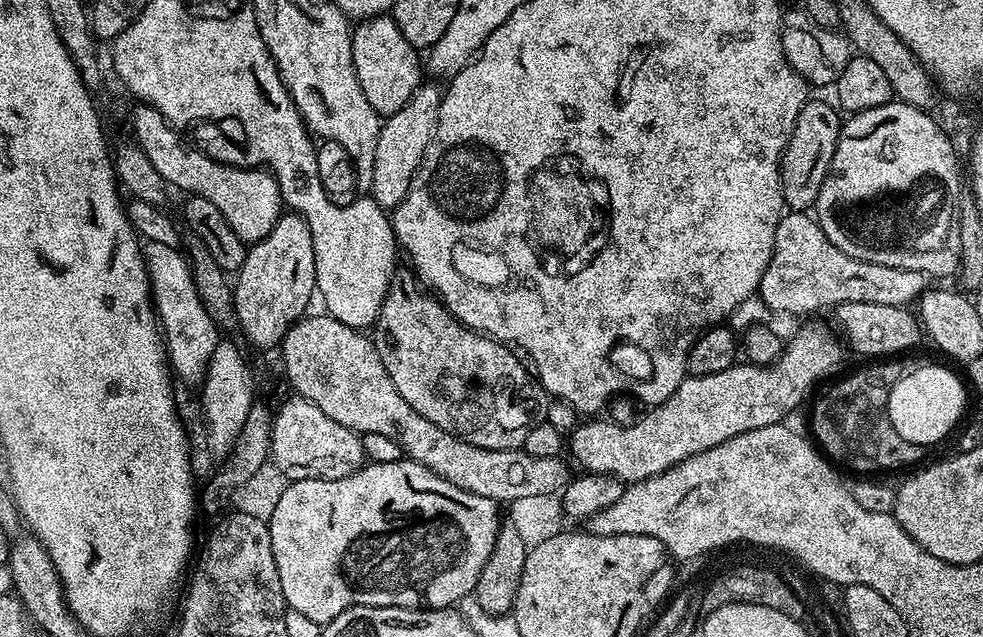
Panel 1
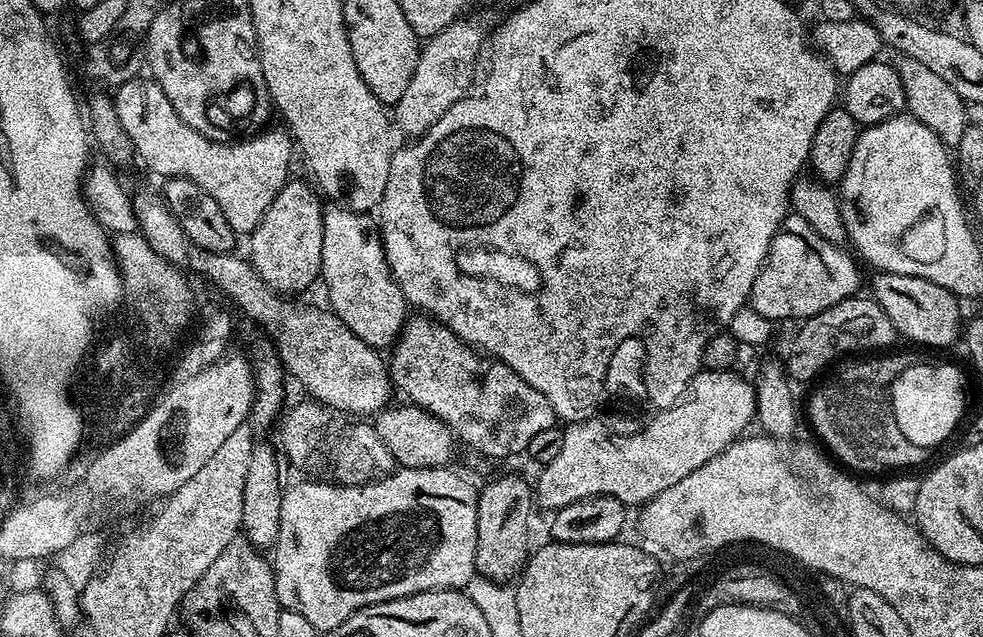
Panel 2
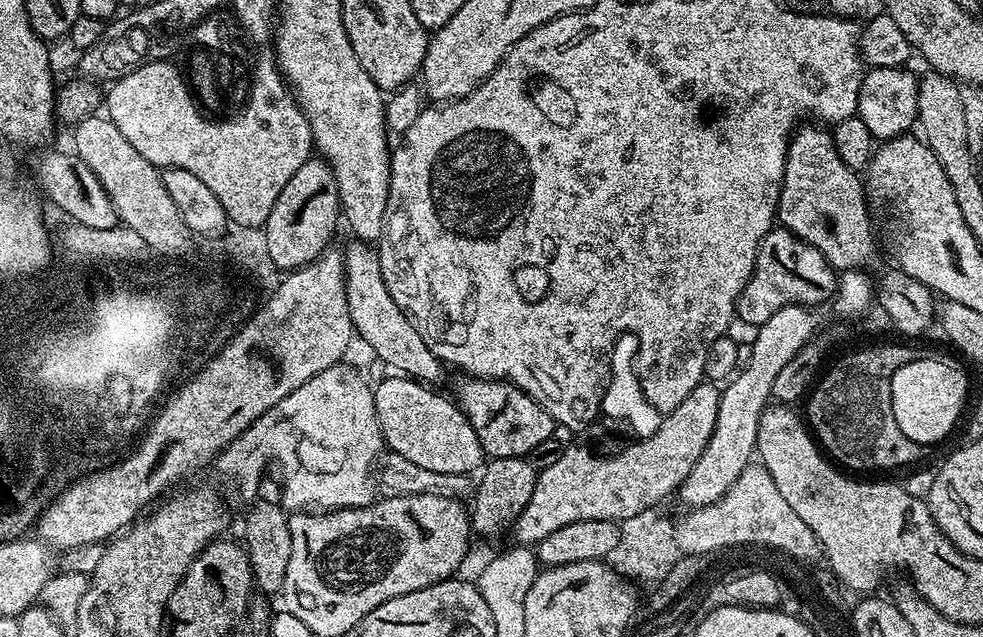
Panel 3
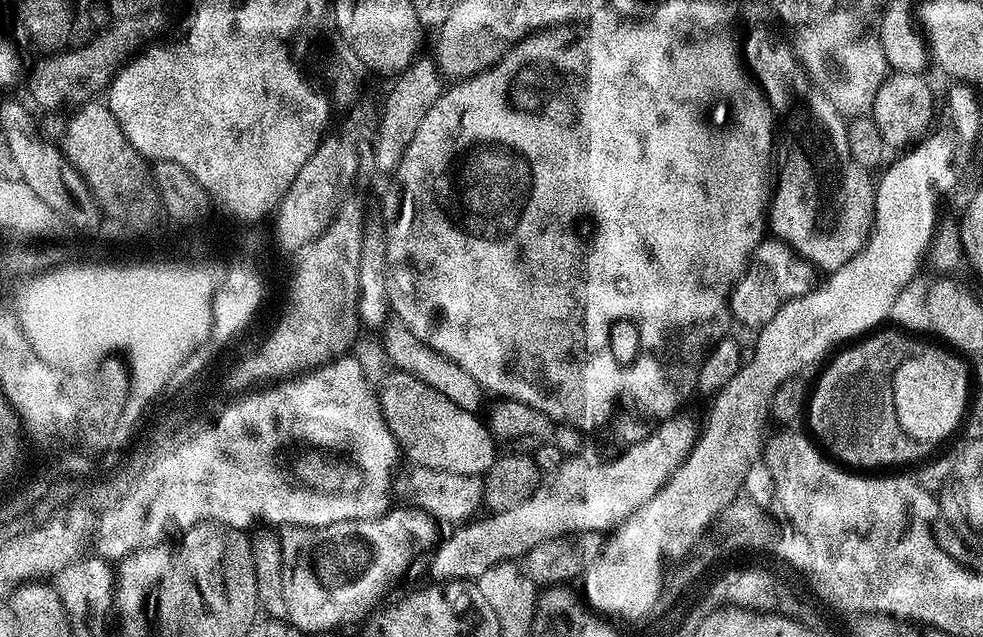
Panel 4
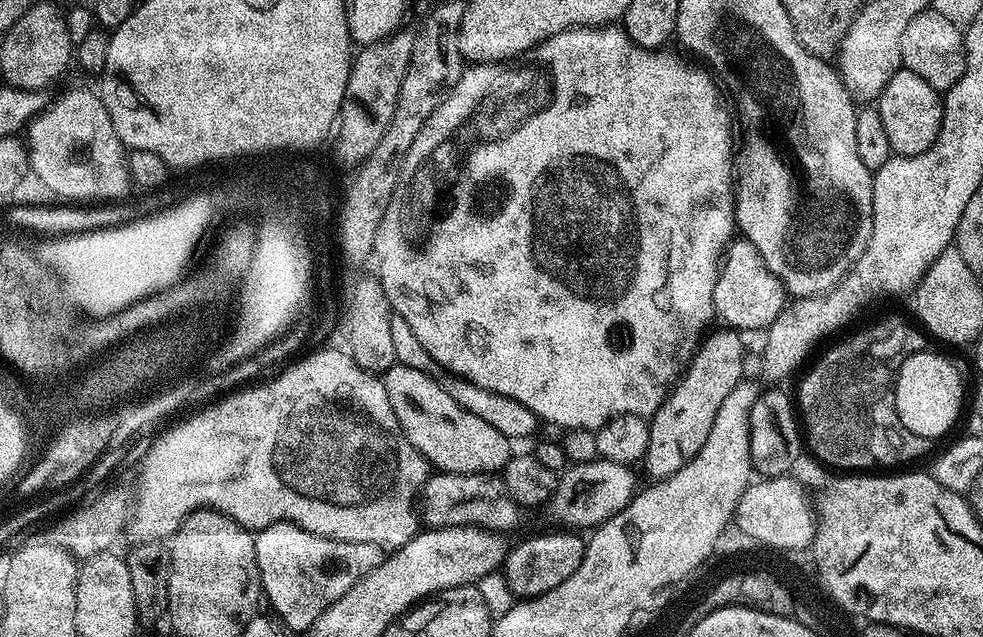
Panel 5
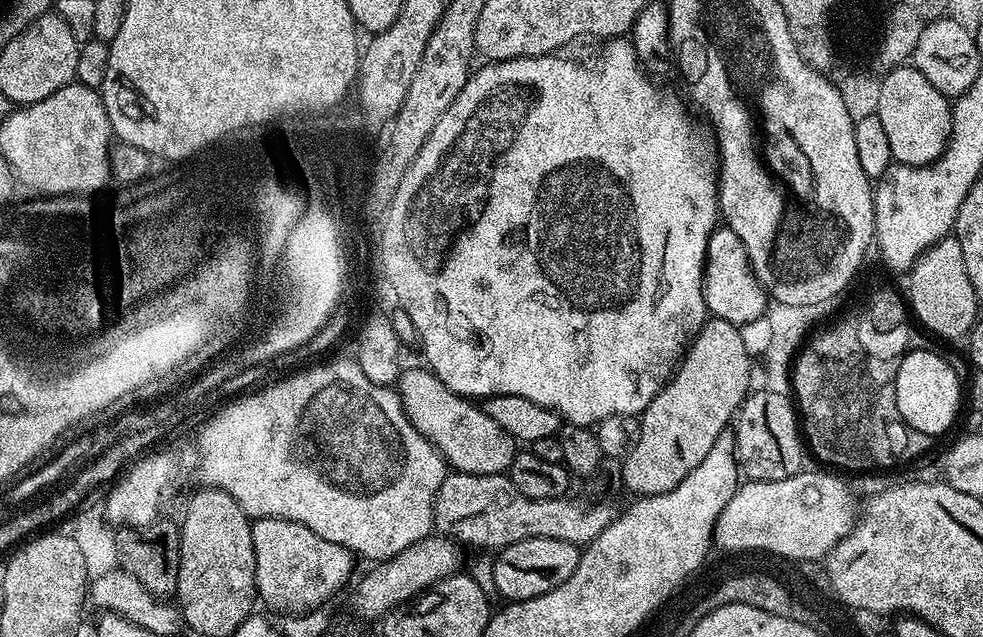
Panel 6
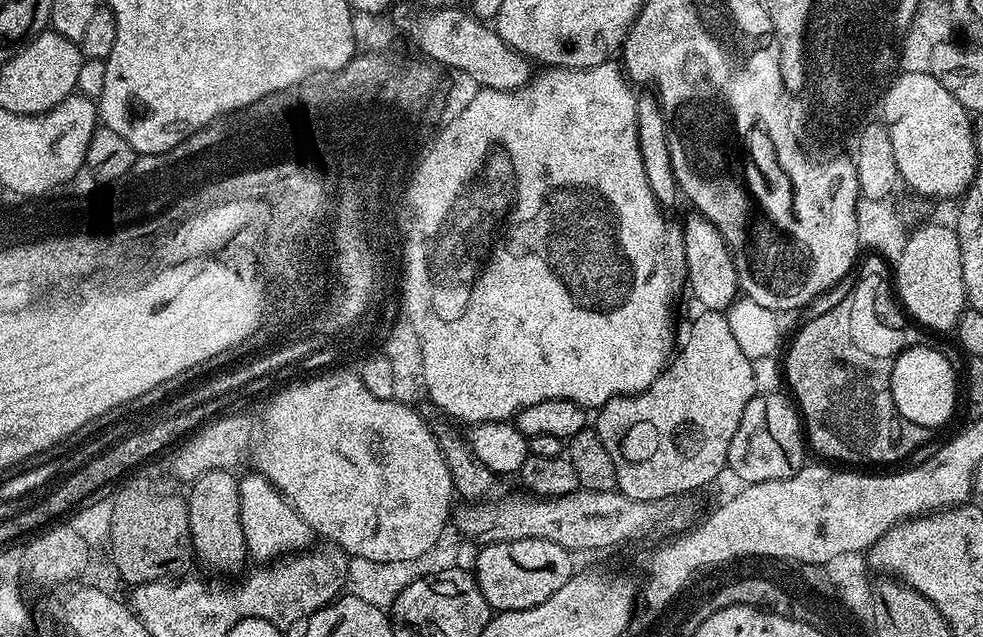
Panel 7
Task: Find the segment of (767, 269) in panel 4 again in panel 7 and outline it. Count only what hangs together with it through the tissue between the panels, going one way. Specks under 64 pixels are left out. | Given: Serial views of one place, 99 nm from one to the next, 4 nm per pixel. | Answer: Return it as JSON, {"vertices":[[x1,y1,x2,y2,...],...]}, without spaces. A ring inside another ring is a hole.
{"vertices":[[692,214,685,224,682,224,684,238,684,272,688,276,688,288,694,299,700,303,701,309,710,312,724,312,740,292,740,283,736,267,732,261,732,251,722,238,718,226,706,217]]}

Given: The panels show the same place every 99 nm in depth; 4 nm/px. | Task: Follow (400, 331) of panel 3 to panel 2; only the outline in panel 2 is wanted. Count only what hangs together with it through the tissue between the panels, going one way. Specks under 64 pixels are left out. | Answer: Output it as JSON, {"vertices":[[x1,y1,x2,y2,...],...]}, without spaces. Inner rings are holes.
{"vertices":[[347,206,341,208,325,207,324,233,322,234,322,266,320,274,322,285,328,291,327,307,336,314,362,340,377,350,391,349,404,329,404,321,410,308,406,303,402,290,396,285,396,279,386,262,384,242,380,238,378,224,371,215,354,212]]}

